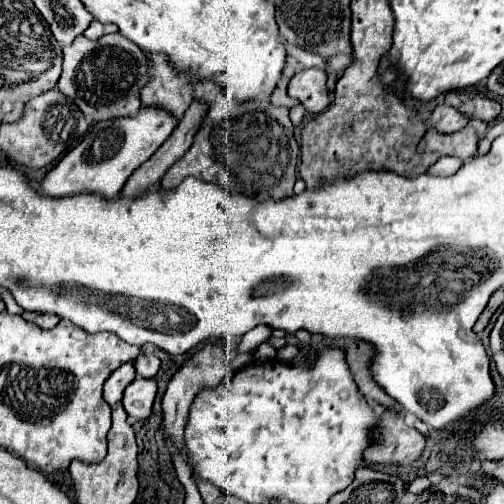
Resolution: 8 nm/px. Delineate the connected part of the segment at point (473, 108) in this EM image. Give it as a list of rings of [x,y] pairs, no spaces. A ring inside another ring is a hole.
[[[475,94],[471,100],[463,102],[459,106],[459,112],[465,112],[471,120],[483,120],[483,122],[491,122],[493,118],[499,116],[501,106],[497,100],[491,100],[483,94]]]

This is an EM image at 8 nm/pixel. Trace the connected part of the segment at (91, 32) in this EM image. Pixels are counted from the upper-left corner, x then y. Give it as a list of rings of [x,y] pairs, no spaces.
[[[93,20],[91,26],[83,32],[83,36],[89,38],[89,40],[99,40],[101,36],[111,34],[111,32],[117,32],[117,26],[115,24],[101,24],[99,20]]]

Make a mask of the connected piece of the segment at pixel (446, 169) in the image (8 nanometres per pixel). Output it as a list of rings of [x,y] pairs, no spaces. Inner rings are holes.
[[[443,156],[443,158],[439,158],[439,162],[435,166],[429,168],[429,174],[435,174],[435,176],[451,176],[461,166],[463,166],[463,160],[455,158],[455,156]]]

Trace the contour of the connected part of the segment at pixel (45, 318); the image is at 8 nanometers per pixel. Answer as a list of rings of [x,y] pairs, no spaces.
[[[23,312],[21,316],[23,316],[25,320],[29,320],[29,322],[37,324],[39,328],[45,328],[45,330],[49,330],[49,328],[55,328],[55,326],[59,324],[59,320],[61,320],[61,318],[57,318],[57,316],[51,316],[51,314],[33,314],[33,312]]]

